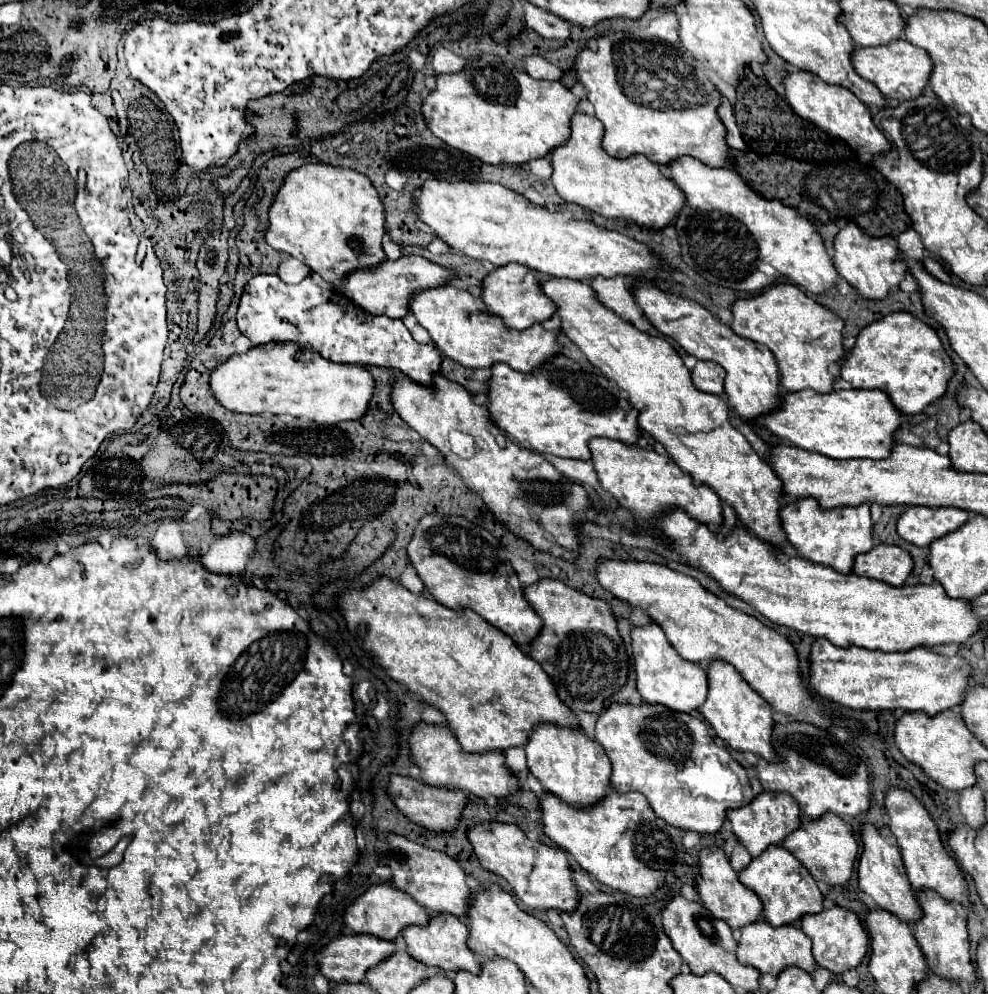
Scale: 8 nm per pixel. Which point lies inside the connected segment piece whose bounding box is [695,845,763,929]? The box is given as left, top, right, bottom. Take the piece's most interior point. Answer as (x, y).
(719, 888)

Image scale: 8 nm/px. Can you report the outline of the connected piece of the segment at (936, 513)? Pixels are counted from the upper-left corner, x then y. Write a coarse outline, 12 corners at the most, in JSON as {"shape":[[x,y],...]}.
{"shape":[[913,505],[897,533],[917,547],[959,529],[969,513]]}

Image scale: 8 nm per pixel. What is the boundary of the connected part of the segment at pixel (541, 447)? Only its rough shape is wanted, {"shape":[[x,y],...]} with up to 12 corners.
{"shape":[[553,355],[491,369],[491,423],[543,455],[635,443],[637,411],[599,371]]}

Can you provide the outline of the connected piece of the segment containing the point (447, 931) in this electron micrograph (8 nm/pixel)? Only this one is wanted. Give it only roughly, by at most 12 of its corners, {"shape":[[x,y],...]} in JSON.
{"shape":[[449,913],[401,933],[413,959],[479,973],[465,923]]}

